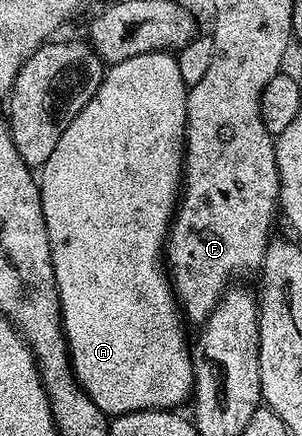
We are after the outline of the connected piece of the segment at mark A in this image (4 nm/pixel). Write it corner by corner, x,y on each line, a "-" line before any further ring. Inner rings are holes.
168,50
138,54
134,58
126,58
122,62
111,65
111,67
105,71
104,81
98,86
94,98
90,98
90,102
86,102
86,106
82,106
78,118
74,118
74,122
70,122
70,126
66,126
62,138
58,138
58,146
54,146
54,154
50,154
50,158
46,158
46,162
38,172
42,214
46,218
46,230
50,238
50,254
52,255
54,276
56,278
56,285
58,286
58,294
60,295
60,321
64,324
64,336
68,340
68,352
72,355
72,371
76,373
76,381
84,388
84,392
87,393
90,399
92,399
105,414
112,418
125,416
134,410
151,410
154,408
162,408
165,410
179,409
181,407
179,404
182,403
187,396
189,399
189,397
193,395
196,386
194,352
193,349
192,352
188,349
188,340
184,337
183,330
180,329
183,324
186,324
186,320
182,315
182,309
177,301
174,285
170,279
170,272
164,269
164,243
168,240
168,227
172,224
172,215
175,217
178,212
178,197
182,192
182,181
184,178
184,141
188,127
188,89
189,85
182,82
182,73
178,70
178,62
176,61
175,55

